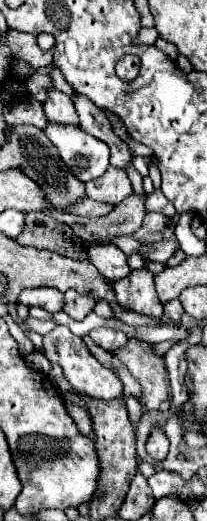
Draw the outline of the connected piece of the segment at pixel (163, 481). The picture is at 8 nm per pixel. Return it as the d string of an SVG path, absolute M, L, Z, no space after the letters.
M160 469L156 475L152 475L152 477L148 479L148 483L150 483L150 487L152 487L156 499L168 497L168 493L170 493L170 495L178 493L178 495L184 497L184 499L190 497L190 487L186 485L186 481L184 481L178 473L170 473L170 471Z

